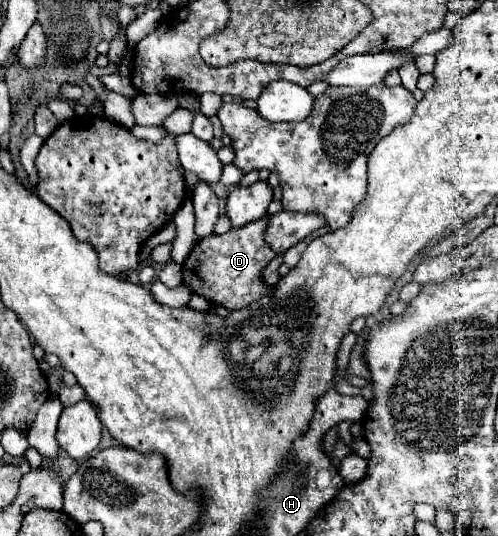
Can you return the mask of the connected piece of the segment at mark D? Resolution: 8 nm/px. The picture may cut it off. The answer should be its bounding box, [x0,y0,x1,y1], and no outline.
[182,213,276,311]

